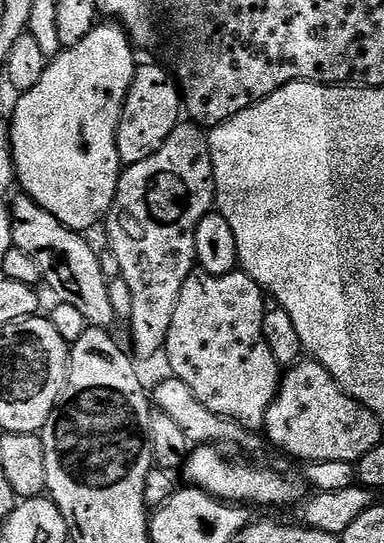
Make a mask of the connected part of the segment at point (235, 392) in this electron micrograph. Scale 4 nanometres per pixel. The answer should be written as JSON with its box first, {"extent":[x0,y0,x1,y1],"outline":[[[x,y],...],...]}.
{"extent":[163,272,282,431],"outline":[[[193,272],[182,292],[178,292],[178,304],[174,308],[174,320],[170,320],[170,332],[164,341],[163,353],[168,354],[171,373],[198,396],[198,400],[210,412],[237,422],[243,430],[263,431],[266,412],[280,391],[282,367],[274,360],[266,332],[262,332],[266,295],[254,279],[243,272],[214,276]]]}

